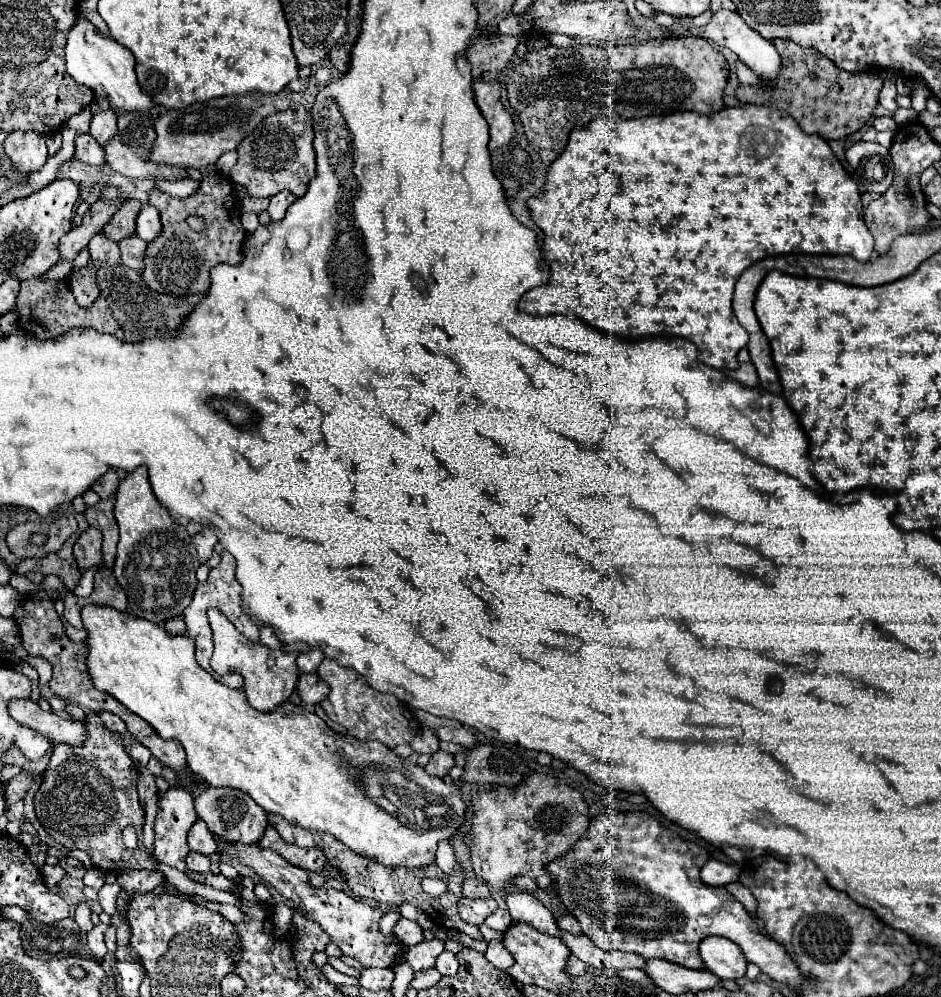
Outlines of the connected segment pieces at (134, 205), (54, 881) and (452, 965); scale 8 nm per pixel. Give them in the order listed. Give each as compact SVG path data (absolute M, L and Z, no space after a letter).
M128 199L126 205L122 205L122 209L118 209L118 213L110 219L110 225L102 229L102 233L116 243L120 243L126 237L132 237L136 233L136 217L140 209L142 209L140 201Z
M45 864L42 869L42 878L49 888L60 883L65 875L65 870L59 864L53 866Z
M442 951L436 959L436 969L442 973L442 975L454 975L458 971L458 961L454 957L454 953L448 953L448 951Z

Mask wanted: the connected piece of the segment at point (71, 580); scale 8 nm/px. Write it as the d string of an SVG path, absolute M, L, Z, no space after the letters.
M68 539L68 543L64 543L60 551L42 557L42 561L36 561L34 569L40 571L42 575L60 577L62 583L72 591L78 585L78 579L80 579L78 565L76 565L74 555L72 555L72 539Z

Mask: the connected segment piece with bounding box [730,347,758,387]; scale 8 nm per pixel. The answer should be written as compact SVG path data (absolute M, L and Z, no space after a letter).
M740 349L738 353L738 369L730 371L730 377L748 385L748 387L756 387L758 385L758 375L756 375L756 369L748 357L748 349Z

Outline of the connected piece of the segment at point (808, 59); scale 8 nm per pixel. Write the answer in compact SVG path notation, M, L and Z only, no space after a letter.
M778 39L772 43L782 57L782 69L774 81L760 79L762 87L740 85L736 74L737 55L728 51L728 48L717 47L729 66L730 73L726 91L732 95L736 91L738 101L782 109L796 119L802 131L818 133L824 139L842 139L846 135L852 135L870 119L874 107L878 105L878 95L884 83L882 77L876 77L872 73L846 73L838 69L838 65L834 65L830 59L822 57L816 49L800 47L792 41Z

